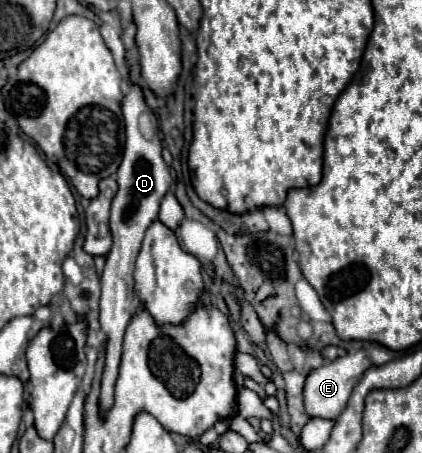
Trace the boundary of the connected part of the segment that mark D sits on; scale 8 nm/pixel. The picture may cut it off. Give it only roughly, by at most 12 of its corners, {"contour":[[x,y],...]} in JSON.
{"contour":[[132,21],[124,29],[126,147],[102,273],[106,337],[100,417],[114,403],[134,263],[172,187],[140,77]]}

